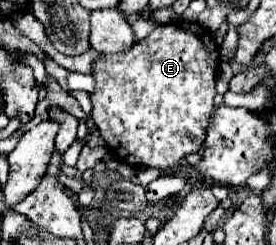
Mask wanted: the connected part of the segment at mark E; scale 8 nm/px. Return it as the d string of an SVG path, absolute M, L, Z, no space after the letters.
M170 22L156 26L144 40L136 42L126 52L106 54L94 64L96 90L92 100L92 120L98 126L108 150L132 168L158 168L172 172L182 166L184 156L200 152L204 146L204 134L214 110L216 96L216 70L220 62L218 44L198 22Z

